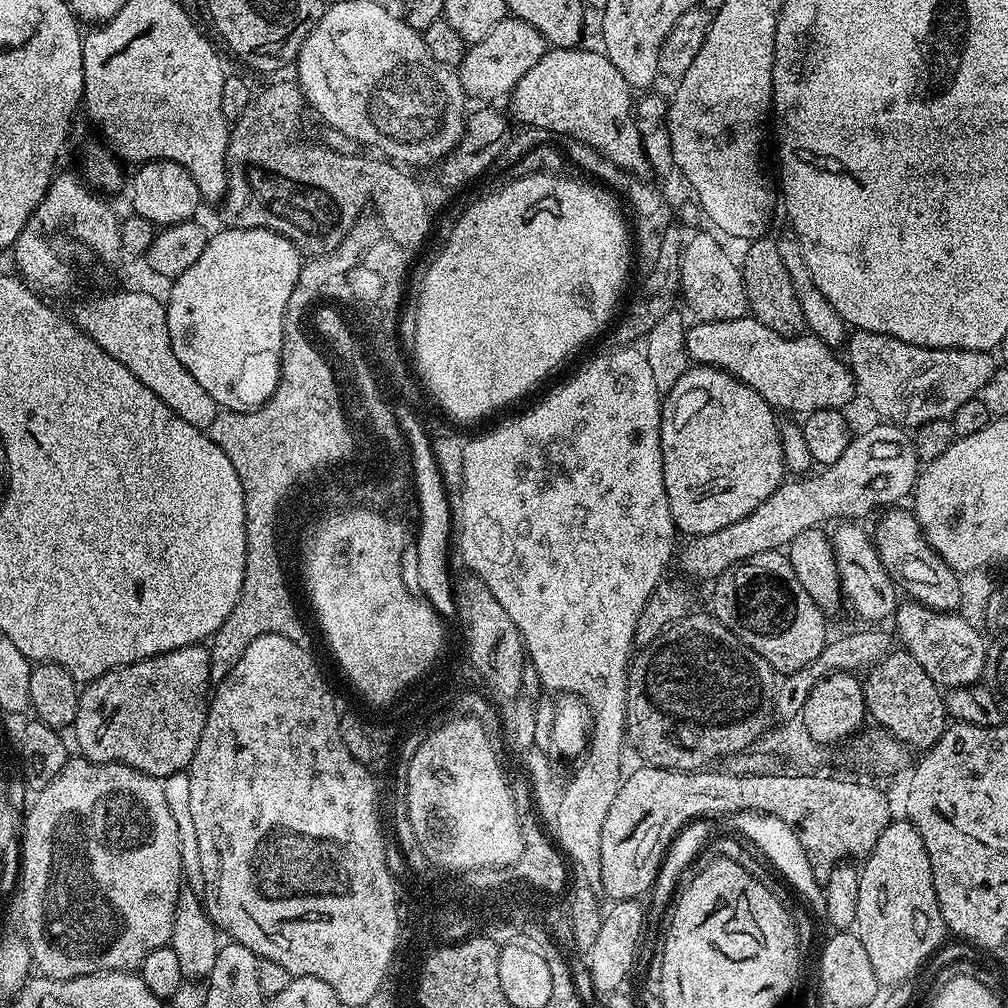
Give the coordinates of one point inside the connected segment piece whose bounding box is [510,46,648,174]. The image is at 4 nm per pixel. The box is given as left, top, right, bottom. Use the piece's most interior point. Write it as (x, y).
(578, 94)

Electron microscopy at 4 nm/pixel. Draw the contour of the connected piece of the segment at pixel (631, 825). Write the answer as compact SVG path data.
M633 767L633 772L623 777L620 782L620 789L618 794L614 794L614 803L610 806L610 810L606 813L606 822L602 822L602 846L600 847L600 879L598 881L599 887L604 887L604 892L609 896L609 901L615 902L617 900L635 900L643 897L645 894L653 891L653 884L656 881L656 876L660 872L661 864L664 861L664 856L668 852L668 848L672 844L672 840L689 823L697 818L710 818L713 816L719 816L722 812L739 812L739 814L745 814L748 812L763 812L766 815L773 815L774 818L780 818L782 822L786 822L792 828L796 824L797 811L792 812L792 808L796 808L796 804L792 804L792 788L800 788L800 792L804 792L804 781L797 779L733 779L732 777L726 776L687 776L681 774L676 776L675 770L666 770L662 768L654 767Z

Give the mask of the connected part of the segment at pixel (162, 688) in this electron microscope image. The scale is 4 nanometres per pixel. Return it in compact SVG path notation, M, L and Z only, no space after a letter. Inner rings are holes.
M203 643L116 668L83 685L74 725L79 755L99 764L125 764L157 778L183 772L198 750L208 717L209 699L208 648Z

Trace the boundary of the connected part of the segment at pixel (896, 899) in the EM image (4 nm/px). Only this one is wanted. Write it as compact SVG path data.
M898 818L893 819L890 824L888 824L885 830L882 832L881 836L878 838L877 844L871 850L871 852L865 856L862 860L862 865L859 869L860 873L860 881L858 882L858 914L856 915L856 923L854 925L855 931L858 933L860 941L862 942L862 946L866 946L866 954L870 958L870 966L874 966L874 974L878 978L879 983L884 984L895 984L897 986L903 985L903 980L908 980L912 975L915 974L916 971L919 970L920 967L923 966L924 963L928 960L928 955L935 953L937 949L941 947L945 943L946 938L946 929L944 926L944 922L938 922L938 916L936 916L936 912L932 912L932 914L922 914L922 916L926 916L924 920L920 918L920 922L916 922L916 930L914 930L914 912L912 912L912 850L916 850L916 836L919 834L919 830L912 825L911 820L907 818Z

